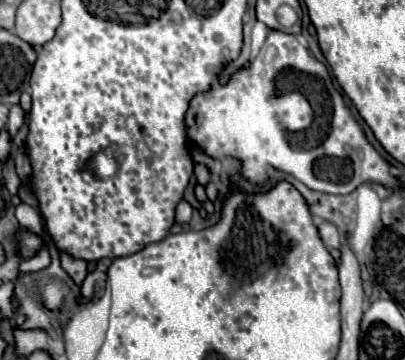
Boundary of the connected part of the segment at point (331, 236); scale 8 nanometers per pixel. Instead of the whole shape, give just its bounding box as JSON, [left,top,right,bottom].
[318,224,340,248]

